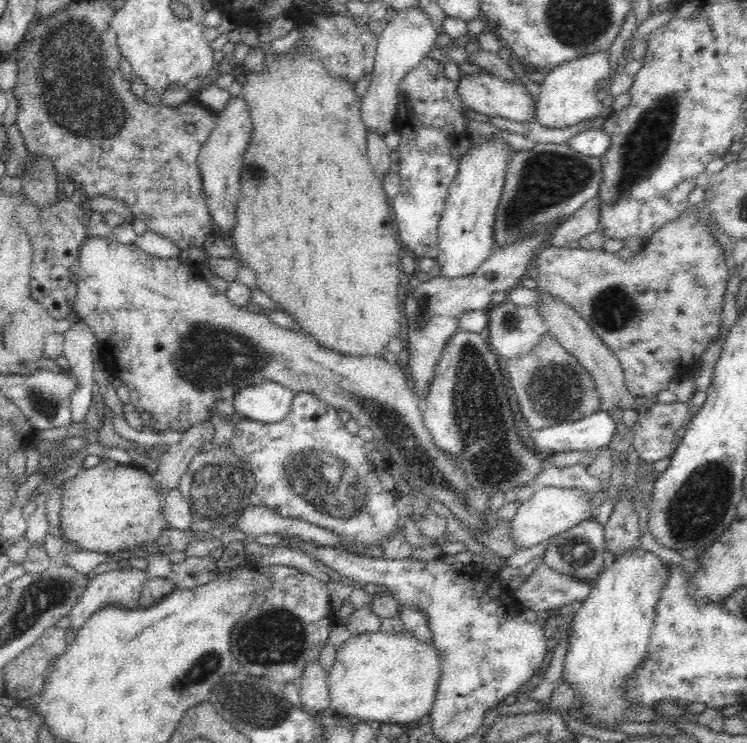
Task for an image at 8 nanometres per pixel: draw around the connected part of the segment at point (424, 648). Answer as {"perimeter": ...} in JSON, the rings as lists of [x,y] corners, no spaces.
{"perimeter":[[[364,632],[352,635],[336,650],[336,657],[326,676],[326,687],[330,695],[327,712],[335,716],[356,716],[365,723],[383,722],[404,726],[416,720],[425,720],[430,715],[436,698],[436,686],[442,676],[442,655],[432,640],[420,641],[410,633]]]}

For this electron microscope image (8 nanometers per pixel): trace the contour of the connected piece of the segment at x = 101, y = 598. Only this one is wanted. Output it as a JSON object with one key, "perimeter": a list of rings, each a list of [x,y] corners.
{"perimeter":[[[112,566],[96,572],[86,584],[85,591],[79,596],[78,602],[69,612],[70,627],[68,630],[77,634],[77,630],[96,612],[106,605],[118,605],[126,609],[133,609],[139,606],[141,590],[147,581],[146,573],[138,568],[125,568],[124,566]]]}

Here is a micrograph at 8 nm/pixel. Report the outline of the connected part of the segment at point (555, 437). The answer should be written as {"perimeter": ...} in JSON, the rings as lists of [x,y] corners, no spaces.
{"perimeter":[[[597,411],[575,422],[532,430],[530,442],[535,450],[552,454],[570,450],[598,450],[614,438],[616,423],[607,411]]]}

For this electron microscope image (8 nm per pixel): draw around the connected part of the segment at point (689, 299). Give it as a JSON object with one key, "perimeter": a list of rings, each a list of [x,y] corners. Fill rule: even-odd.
{"perimeter":[[[690,204],[678,218],[646,238],[641,251],[634,253],[629,261],[621,259],[616,252],[546,244],[531,262],[538,268],[538,287],[576,310],[616,355],[624,373],[624,384],[634,396],[656,395],[667,389],[670,379],[689,376],[691,368],[701,363],[707,346],[718,339],[730,276],[724,249],[715,238],[717,231],[700,222],[696,213],[695,205]]]}

